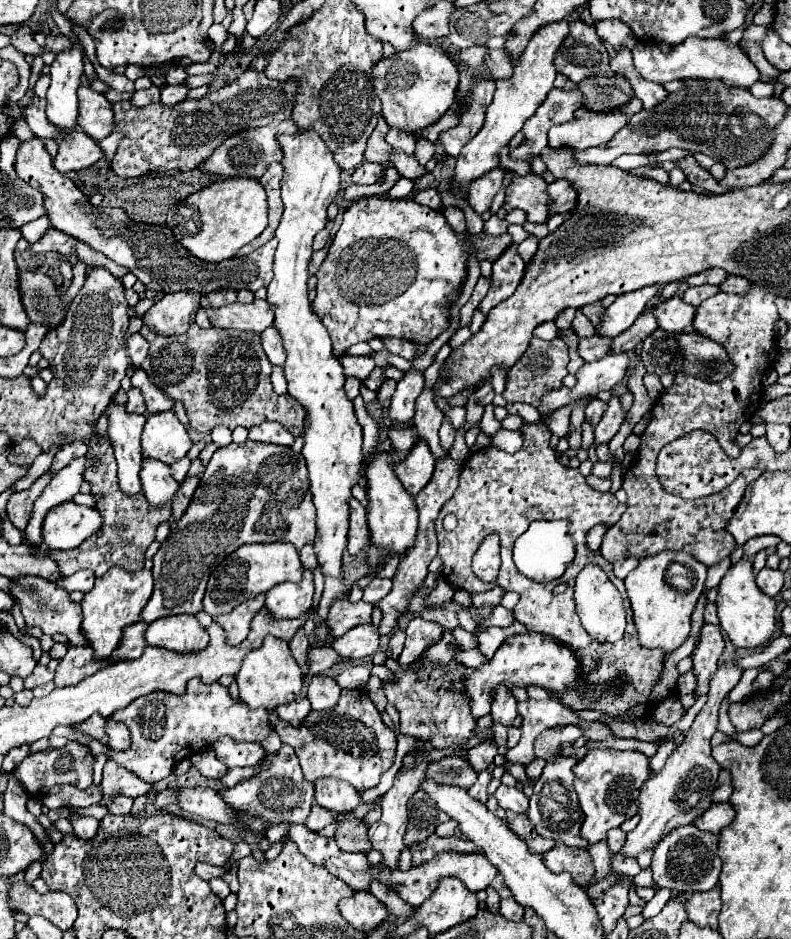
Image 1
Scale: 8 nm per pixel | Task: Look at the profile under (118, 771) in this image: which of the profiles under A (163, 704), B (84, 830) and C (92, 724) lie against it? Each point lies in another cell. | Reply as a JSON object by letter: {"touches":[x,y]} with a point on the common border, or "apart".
{"A":{"touches":[130,771]},"B":"apart","C":"apart"}

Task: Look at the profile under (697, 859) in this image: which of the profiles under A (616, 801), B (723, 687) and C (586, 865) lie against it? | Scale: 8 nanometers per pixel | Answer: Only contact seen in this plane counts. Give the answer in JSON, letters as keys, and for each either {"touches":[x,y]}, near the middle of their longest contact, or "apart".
{"A":"apart","B":{"touches":[670,830]},"C":"apart"}

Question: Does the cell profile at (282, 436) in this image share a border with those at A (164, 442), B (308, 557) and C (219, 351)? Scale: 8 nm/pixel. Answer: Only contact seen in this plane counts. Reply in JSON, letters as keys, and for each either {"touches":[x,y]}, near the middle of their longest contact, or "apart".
{"A":"apart","B":"apart","C":{"touches":[278,423]}}

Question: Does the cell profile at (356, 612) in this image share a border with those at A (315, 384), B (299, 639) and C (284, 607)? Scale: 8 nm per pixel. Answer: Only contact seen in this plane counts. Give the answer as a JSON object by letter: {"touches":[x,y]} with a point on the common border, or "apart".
{"A":{"touches":[326,616]},"B":"apart","C":"apart"}

